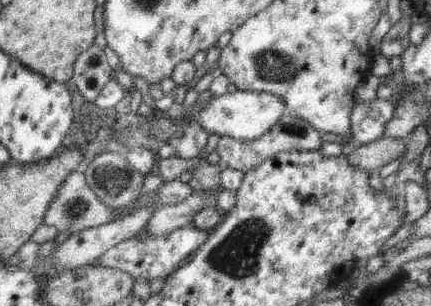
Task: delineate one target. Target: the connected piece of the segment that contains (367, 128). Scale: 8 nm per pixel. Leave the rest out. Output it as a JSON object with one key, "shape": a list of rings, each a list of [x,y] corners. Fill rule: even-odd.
{"shape":[[[378,98],[355,104],[350,117],[355,147],[380,139],[394,115],[395,108],[394,101]]]}

